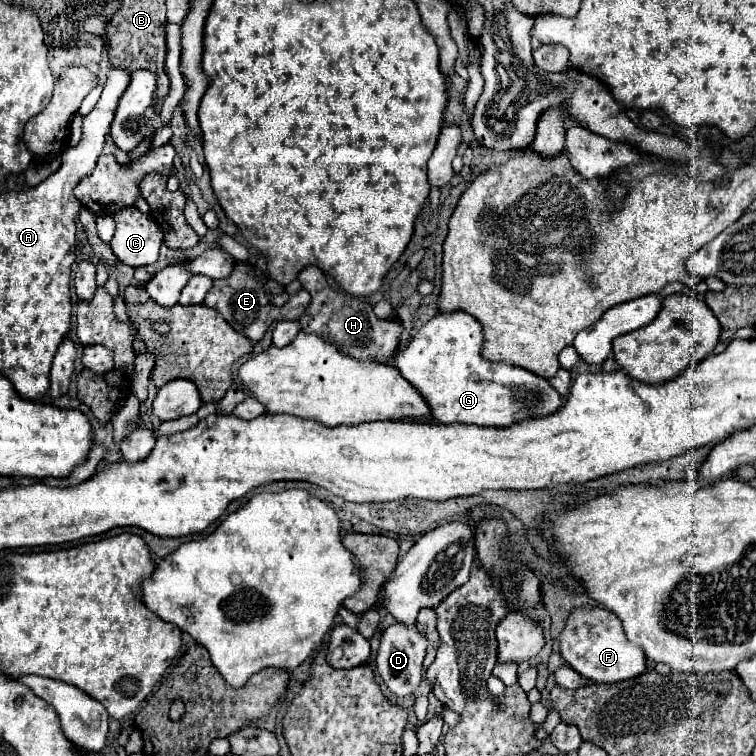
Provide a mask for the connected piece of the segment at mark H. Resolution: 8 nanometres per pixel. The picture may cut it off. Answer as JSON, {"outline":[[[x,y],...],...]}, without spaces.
{"outline":[[[308,265],[300,271],[298,281],[302,287],[310,293],[312,301],[306,307],[306,313],[298,317],[300,331],[314,333],[318,337],[324,337],[324,341],[330,341],[334,347],[338,347],[344,355],[354,357],[358,361],[374,361],[374,363],[388,363],[398,349],[400,337],[404,333],[404,327],[400,321],[392,319],[378,319],[372,311],[372,305],[366,299],[358,299],[352,295],[344,295],[328,285],[324,281],[324,273]]]}

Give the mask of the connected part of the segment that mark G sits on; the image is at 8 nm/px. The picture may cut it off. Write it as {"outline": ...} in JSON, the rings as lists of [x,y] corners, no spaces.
{"outline":[[[450,311],[438,313],[432,317],[410,341],[410,345],[394,359],[394,365],[400,369],[402,377],[414,385],[420,395],[428,401],[430,415],[438,423],[474,423],[486,427],[510,427],[512,423],[530,419],[530,417],[546,417],[556,413],[564,399],[562,395],[550,385],[548,379],[538,377],[536,373],[506,365],[506,363],[490,363],[482,357],[484,337],[482,325],[466,311]]]}

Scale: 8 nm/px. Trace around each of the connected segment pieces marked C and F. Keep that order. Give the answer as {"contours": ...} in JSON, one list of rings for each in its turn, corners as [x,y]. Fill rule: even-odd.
{"contours":[[[[136,207],[122,209],[122,213],[114,215],[114,225],[116,231],[110,247],[124,265],[140,267],[158,259],[164,233],[150,215],[144,215]]],[[[600,607],[586,611],[576,609],[568,617],[566,627],[560,635],[560,653],[572,669],[576,669],[582,677],[594,683],[618,683],[638,677],[646,671],[646,657],[636,645],[626,639],[620,619],[608,609]]]]}

